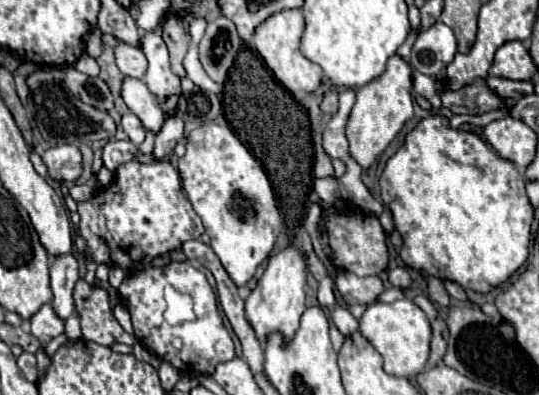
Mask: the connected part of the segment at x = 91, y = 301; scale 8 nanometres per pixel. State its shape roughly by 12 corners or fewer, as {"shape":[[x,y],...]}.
{"shape":[[74,285],[82,337],[98,345],[134,345],[112,315],[104,287]]}

